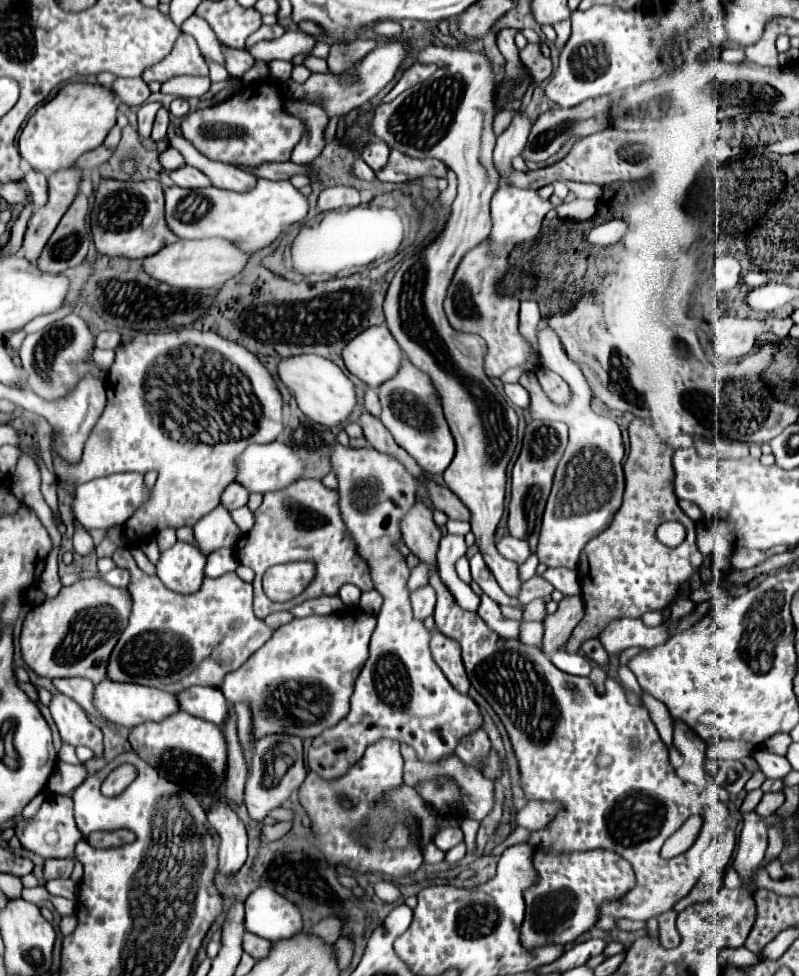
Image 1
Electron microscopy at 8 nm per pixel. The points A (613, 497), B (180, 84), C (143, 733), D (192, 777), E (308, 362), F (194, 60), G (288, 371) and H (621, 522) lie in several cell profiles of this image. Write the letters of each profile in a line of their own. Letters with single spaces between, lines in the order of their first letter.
A
B
C D
E G
F
H

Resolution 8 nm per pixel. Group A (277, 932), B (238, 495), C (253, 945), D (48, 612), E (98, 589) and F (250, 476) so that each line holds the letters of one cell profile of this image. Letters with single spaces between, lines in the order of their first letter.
A
B
C
D E
F

